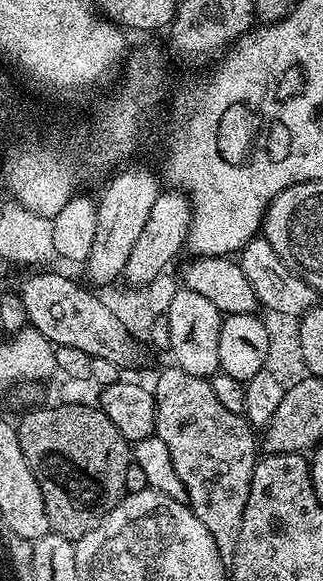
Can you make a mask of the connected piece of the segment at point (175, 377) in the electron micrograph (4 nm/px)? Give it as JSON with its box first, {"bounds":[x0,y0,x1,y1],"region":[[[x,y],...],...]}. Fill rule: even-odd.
{"bounds":[153,365,259,561],"region":[[[168,365],[168,367],[158,375],[155,381],[155,387],[153,386],[153,394],[155,396],[155,432],[156,435],[161,437],[161,441],[164,441],[165,445],[168,446],[169,455],[173,460],[173,467],[177,475],[181,478],[182,484],[185,485],[188,507],[197,519],[205,525],[205,529],[208,529],[209,533],[213,534],[213,541],[215,541],[217,545],[219,554],[222,555],[225,561],[229,561],[232,556],[235,555],[237,540],[240,536],[241,525],[244,521],[245,505],[248,504],[249,489],[252,487],[252,473],[259,455],[256,432],[246,419],[246,416],[232,413],[229,409],[222,407],[221,401],[213,394],[210,380],[199,378],[195,374],[185,373],[180,367]]]}

